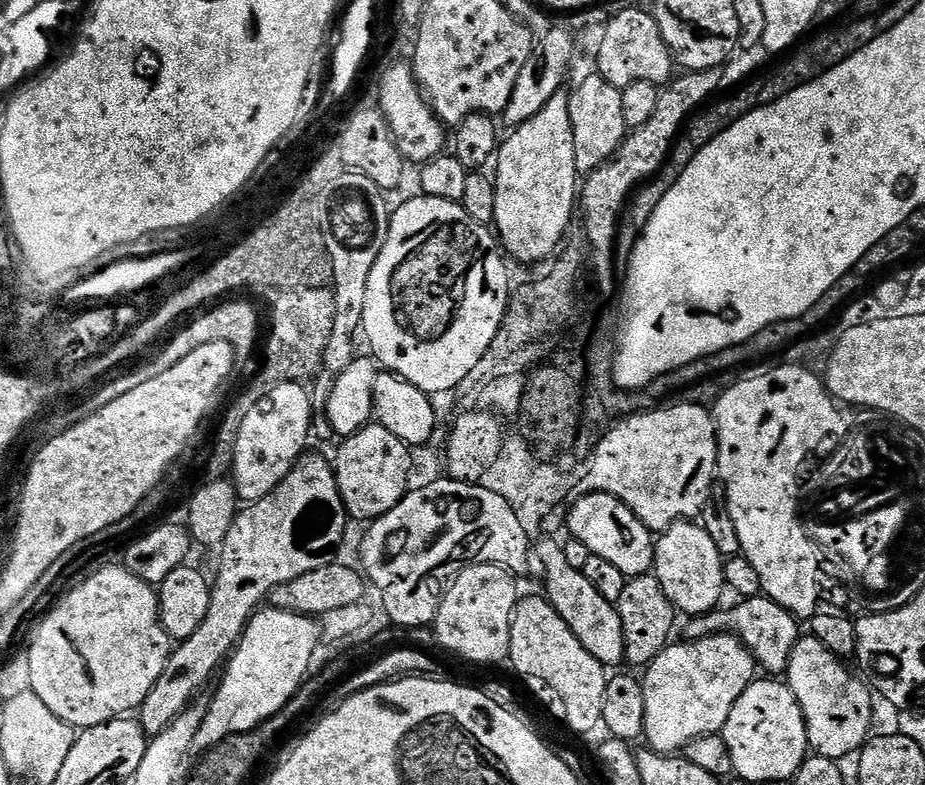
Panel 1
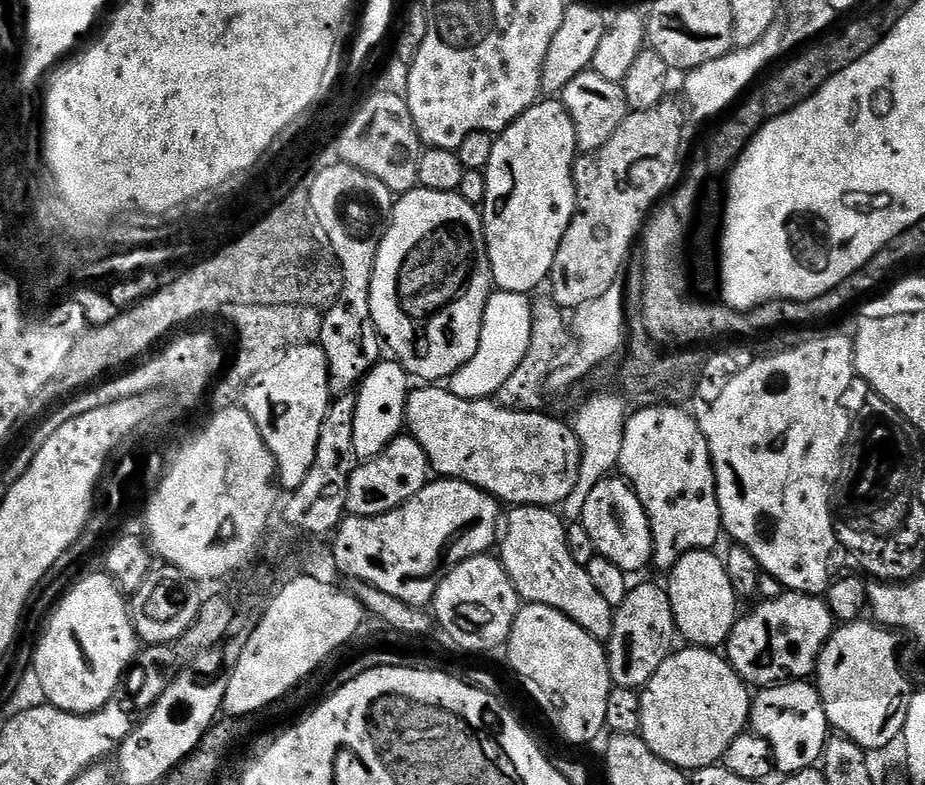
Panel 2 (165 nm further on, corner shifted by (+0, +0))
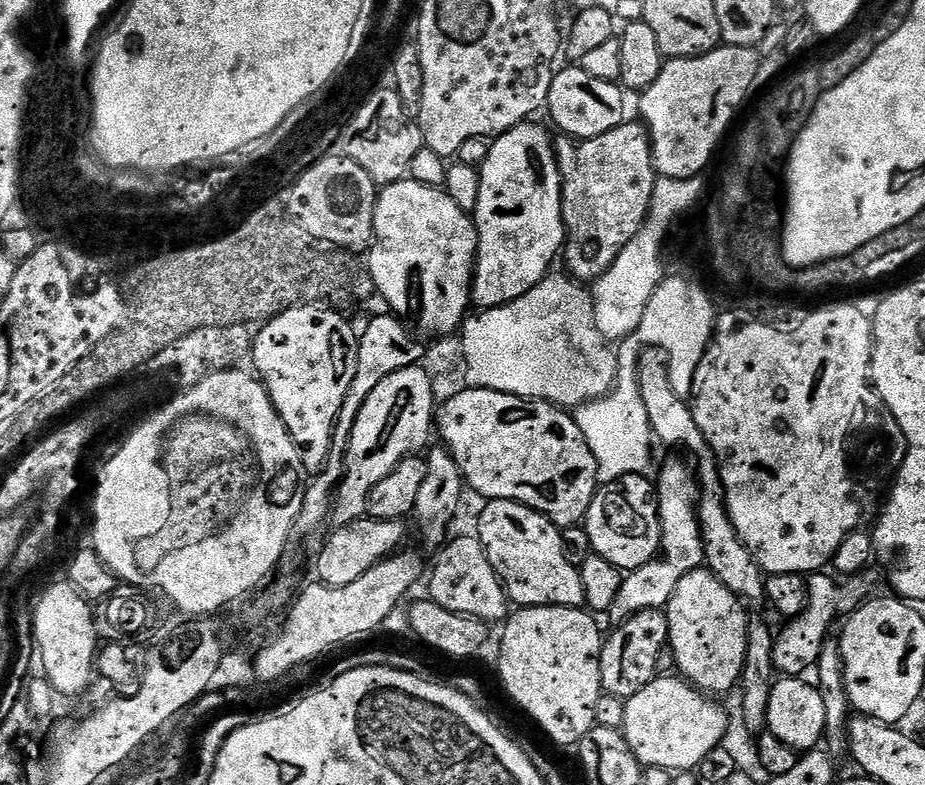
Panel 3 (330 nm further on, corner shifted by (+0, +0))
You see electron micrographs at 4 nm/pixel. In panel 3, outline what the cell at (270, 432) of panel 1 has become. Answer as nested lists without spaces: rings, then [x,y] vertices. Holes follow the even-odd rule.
[[[299,304],[257,331],[250,357],[286,430],[290,430],[293,442],[300,447],[305,473],[312,478],[324,471],[336,419],[358,370],[358,332],[344,316],[347,315],[334,307]]]

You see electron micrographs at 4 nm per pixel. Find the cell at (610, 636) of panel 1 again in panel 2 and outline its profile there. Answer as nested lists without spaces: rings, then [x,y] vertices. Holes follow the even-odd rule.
[[[536,504],[509,507],[498,540],[498,559],[506,574],[510,574],[521,601],[550,606],[578,622],[590,638],[606,642],[614,630],[615,611],[590,583],[587,567],[570,558],[567,533],[565,521],[552,508],[539,508]]]

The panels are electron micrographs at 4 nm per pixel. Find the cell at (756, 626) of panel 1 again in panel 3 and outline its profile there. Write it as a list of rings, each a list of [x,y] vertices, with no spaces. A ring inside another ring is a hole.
[[[875,570],[859,572],[858,575],[847,581],[848,589],[844,589],[839,584],[841,581],[835,575],[832,575],[833,577],[824,575],[828,574],[812,574],[807,577],[808,602],[806,610],[802,610],[802,614],[791,617],[785,623],[788,625],[781,632],[775,633],[774,662],[777,673],[783,674],[785,677],[800,678],[815,669],[818,658],[822,654],[822,646],[830,639],[831,632],[828,631],[831,630],[832,623],[836,619],[839,621],[845,614],[851,613],[857,606],[865,603],[875,593],[872,591],[875,590],[876,583],[880,580],[880,576]]]

